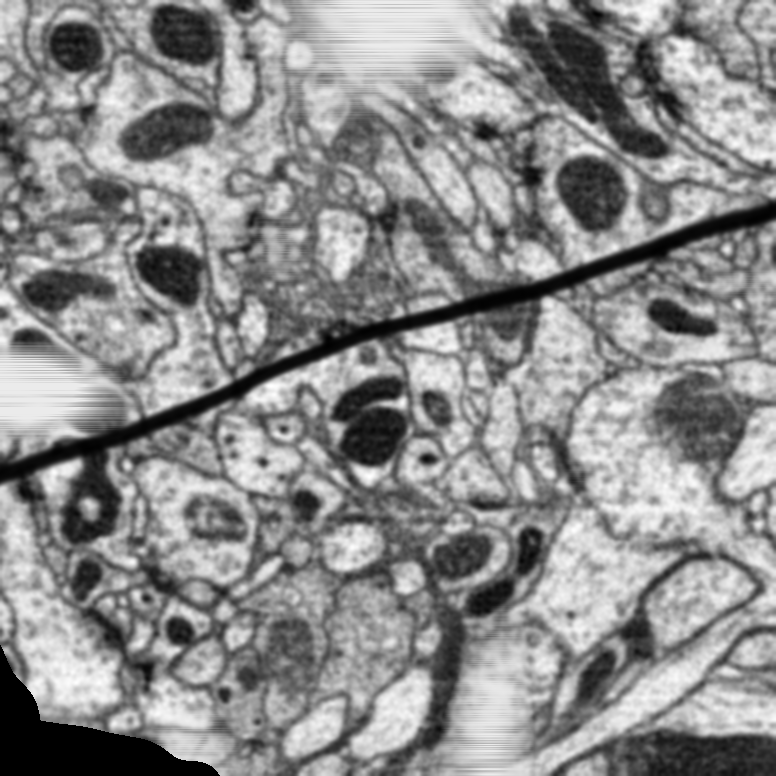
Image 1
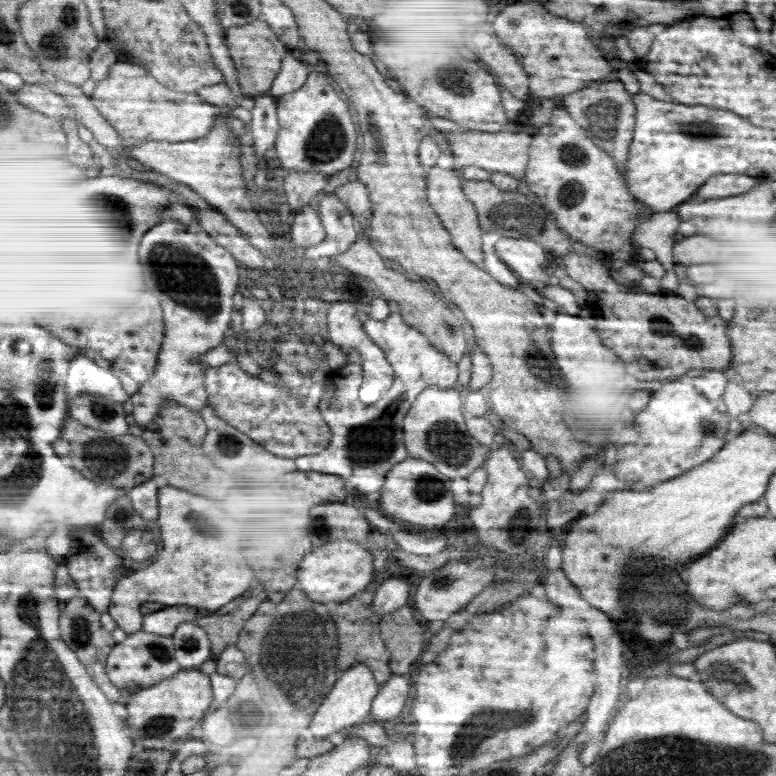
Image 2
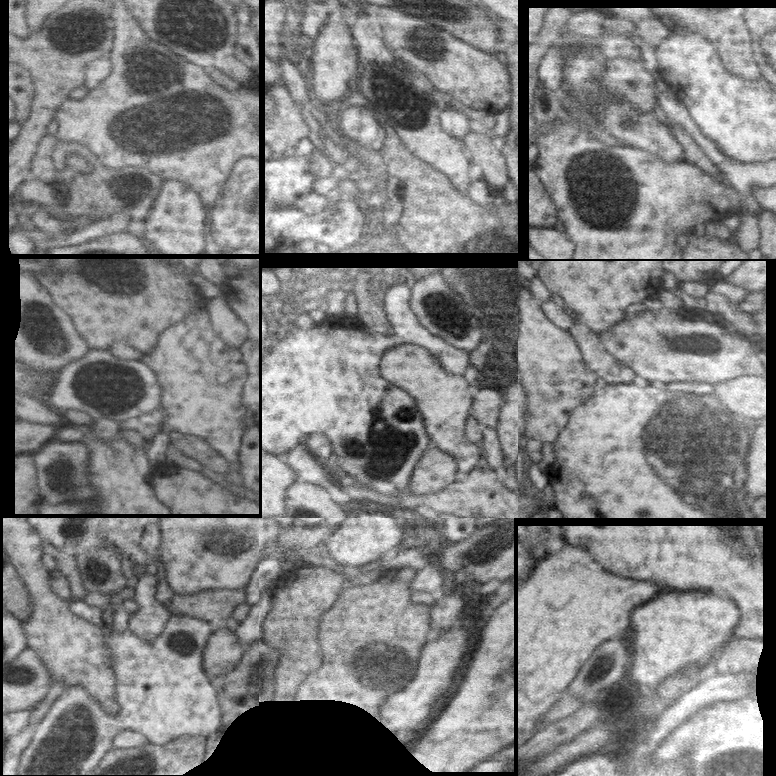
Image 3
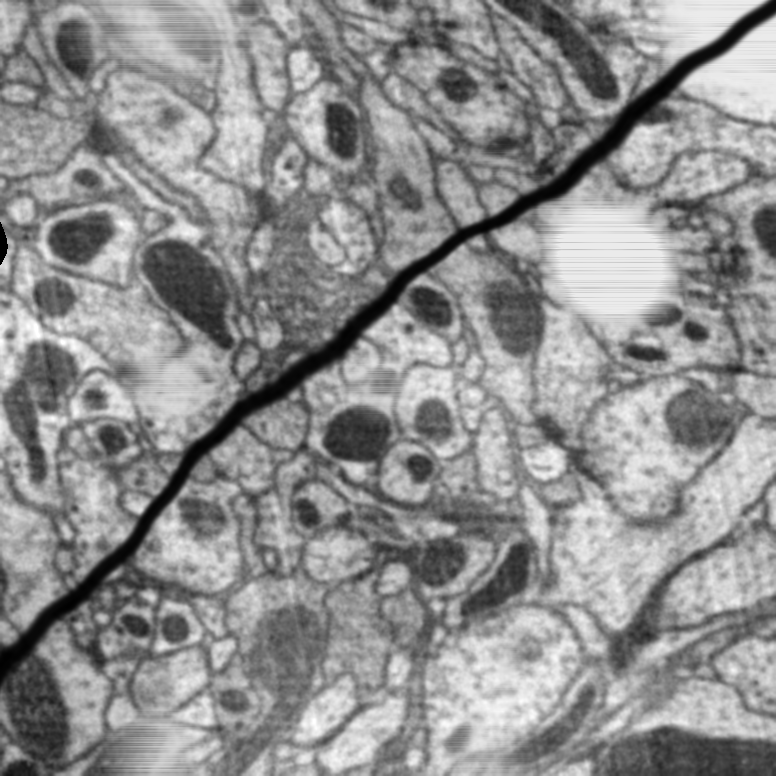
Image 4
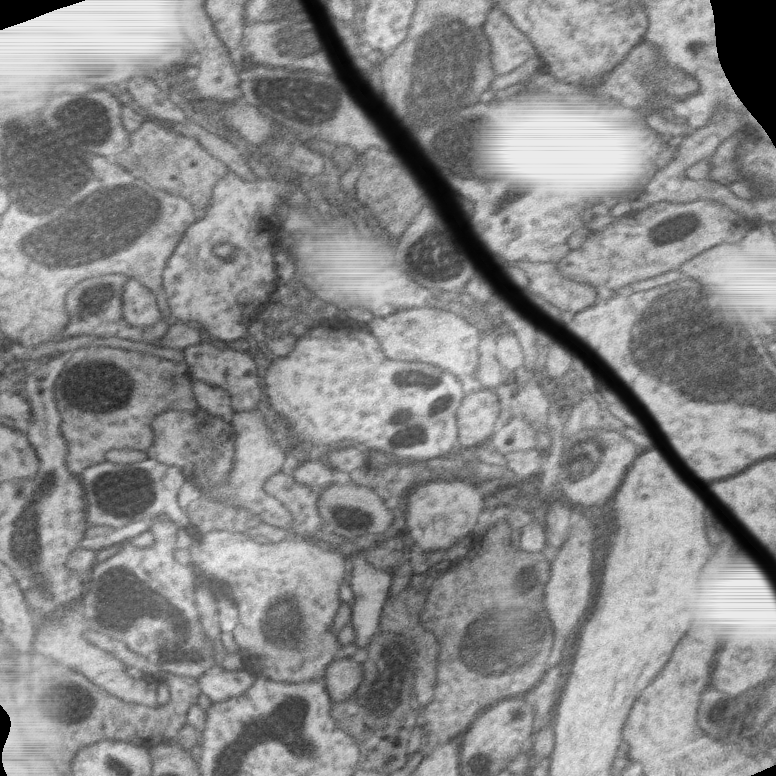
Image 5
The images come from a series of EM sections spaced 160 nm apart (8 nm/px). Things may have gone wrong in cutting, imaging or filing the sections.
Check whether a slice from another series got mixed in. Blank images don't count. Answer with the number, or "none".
none

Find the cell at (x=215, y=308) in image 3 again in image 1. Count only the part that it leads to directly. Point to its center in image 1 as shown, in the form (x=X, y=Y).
(x=148, y=127)

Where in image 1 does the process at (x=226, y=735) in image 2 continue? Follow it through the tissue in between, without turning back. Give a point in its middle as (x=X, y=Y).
(x=164, y=700)

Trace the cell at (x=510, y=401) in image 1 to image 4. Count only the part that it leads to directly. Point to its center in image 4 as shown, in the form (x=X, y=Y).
(x=496, y=475)

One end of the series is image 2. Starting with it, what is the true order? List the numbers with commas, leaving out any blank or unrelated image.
2, 4, 1, 3, 5

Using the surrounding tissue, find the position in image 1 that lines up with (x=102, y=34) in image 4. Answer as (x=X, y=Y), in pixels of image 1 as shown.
(x=99, y=36)

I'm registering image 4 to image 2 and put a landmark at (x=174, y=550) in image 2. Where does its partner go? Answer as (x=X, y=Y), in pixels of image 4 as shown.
(x=161, y=536)

